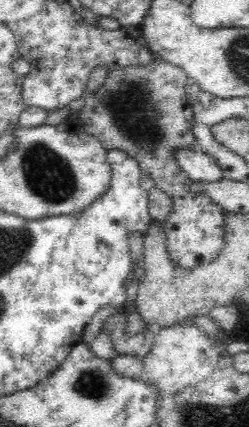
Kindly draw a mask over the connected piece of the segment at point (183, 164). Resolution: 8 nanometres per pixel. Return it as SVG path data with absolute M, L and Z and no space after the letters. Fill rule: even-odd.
M177 147L171 151L171 156L192 182L216 183L224 177L215 160L201 150Z

